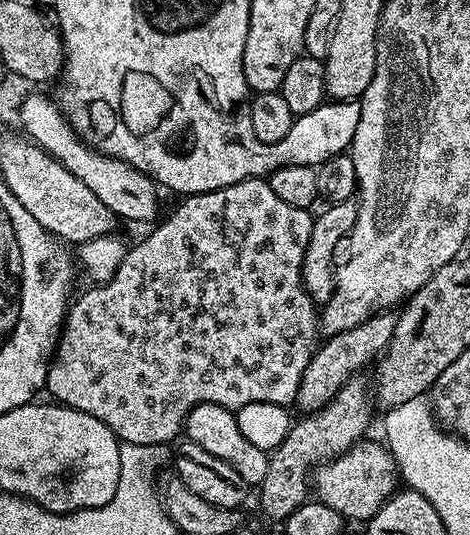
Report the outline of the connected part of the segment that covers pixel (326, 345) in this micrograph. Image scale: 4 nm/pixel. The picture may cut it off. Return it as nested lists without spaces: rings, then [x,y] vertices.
[[[391,311],[374,313],[357,327],[349,327],[349,331],[341,331],[337,335],[327,337],[316,348],[309,359],[309,367],[305,367],[305,375],[301,375],[301,383],[297,387],[294,404],[300,405],[304,414],[323,408],[338,393],[344,383],[360,372],[362,365],[374,362],[387,348],[389,339],[393,337],[396,314]]]

